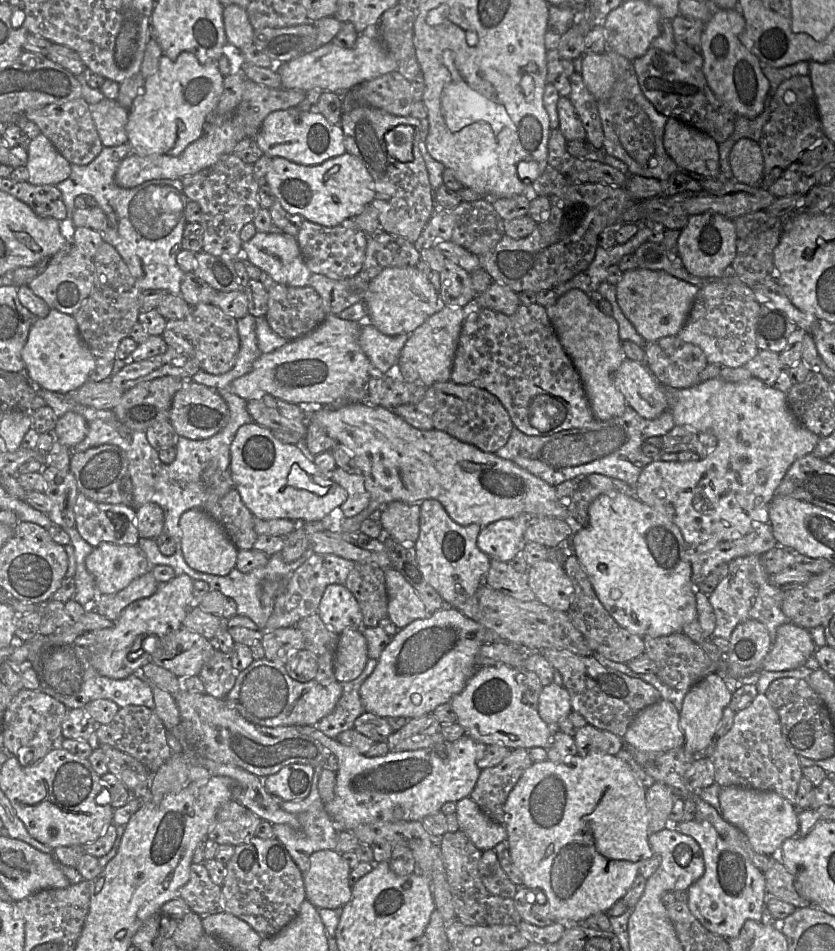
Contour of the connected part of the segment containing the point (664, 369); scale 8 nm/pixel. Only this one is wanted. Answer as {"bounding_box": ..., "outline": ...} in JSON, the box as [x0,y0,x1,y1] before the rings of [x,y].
{"bounding_box":[644,336,709,388],"outline":[[[667,336],[644,345],[646,366],[663,386],[688,388],[701,382],[699,375],[709,364],[704,351],[697,345],[682,340],[679,336]]]}

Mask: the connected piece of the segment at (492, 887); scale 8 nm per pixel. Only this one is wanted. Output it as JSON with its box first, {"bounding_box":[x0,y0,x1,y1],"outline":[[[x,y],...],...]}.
{"bounding_box":[478,850,518,898],"outline":[[[494,850],[482,851],[478,869],[484,886],[491,894],[503,898],[515,897],[518,886],[503,871]]]}

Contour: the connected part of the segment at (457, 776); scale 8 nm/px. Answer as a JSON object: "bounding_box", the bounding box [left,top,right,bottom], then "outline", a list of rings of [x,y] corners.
{"bounding_box":[298,726,486,831],"outline":[[[299,726],[298,729],[299,732],[319,741],[337,757],[335,796],[332,801],[325,803],[325,810],[338,831],[352,831],[359,825],[379,821],[422,821],[426,816],[438,812],[443,804],[469,797],[481,772],[477,766],[477,760],[482,756],[486,747],[485,744],[478,743],[464,734],[455,742],[444,740],[444,744],[436,749],[389,751],[383,756],[369,757],[358,753],[350,746],[339,743],[334,738],[327,737],[315,726]]]}

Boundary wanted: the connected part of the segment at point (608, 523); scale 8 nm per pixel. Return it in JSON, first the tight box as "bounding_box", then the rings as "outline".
{"bounding_box":[570,493,697,638],"outline":[[[620,493],[601,495],[590,504],[586,524],[571,535],[570,539],[573,555],[577,557],[586,571],[598,599],[610,616],[627,631],[642,638],[645,636],[666,636],[673,633],[682,632],[685,625],[697,619],[696,587],[691,580],[691,564],[687,558],[687,549],[689,545],[683,539],[681,531],[677,525],[675,525],[663,512],[641,502],[636,497],[631,497]]]}

